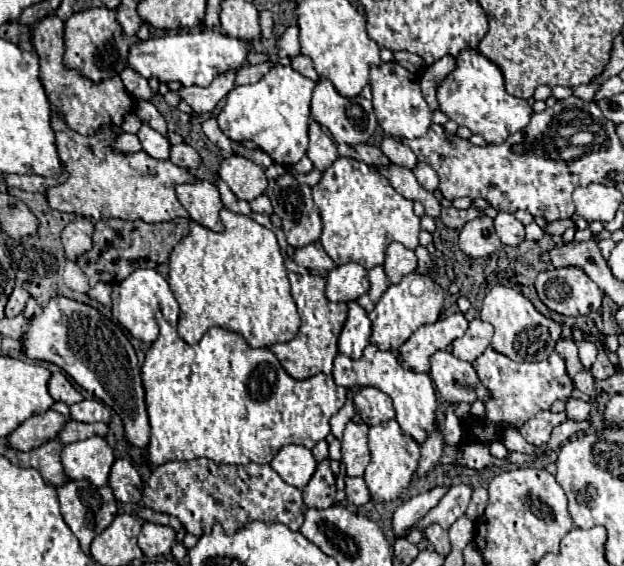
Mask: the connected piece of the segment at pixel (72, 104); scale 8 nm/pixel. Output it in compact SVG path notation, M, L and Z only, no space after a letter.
M46 16L32 28L32 44L40 56L40 80L48 92L48 100L52 108L60 114L64 114L66 124L80 132L80 134L92 134L102 124L122 124L122 116L132 110L132 98L124 90L122 80L118 76L104 80L100 84L86 82L80 74L74 74L74 70L66 70L62 66L62 54L64 54L64 22L58 16Z

